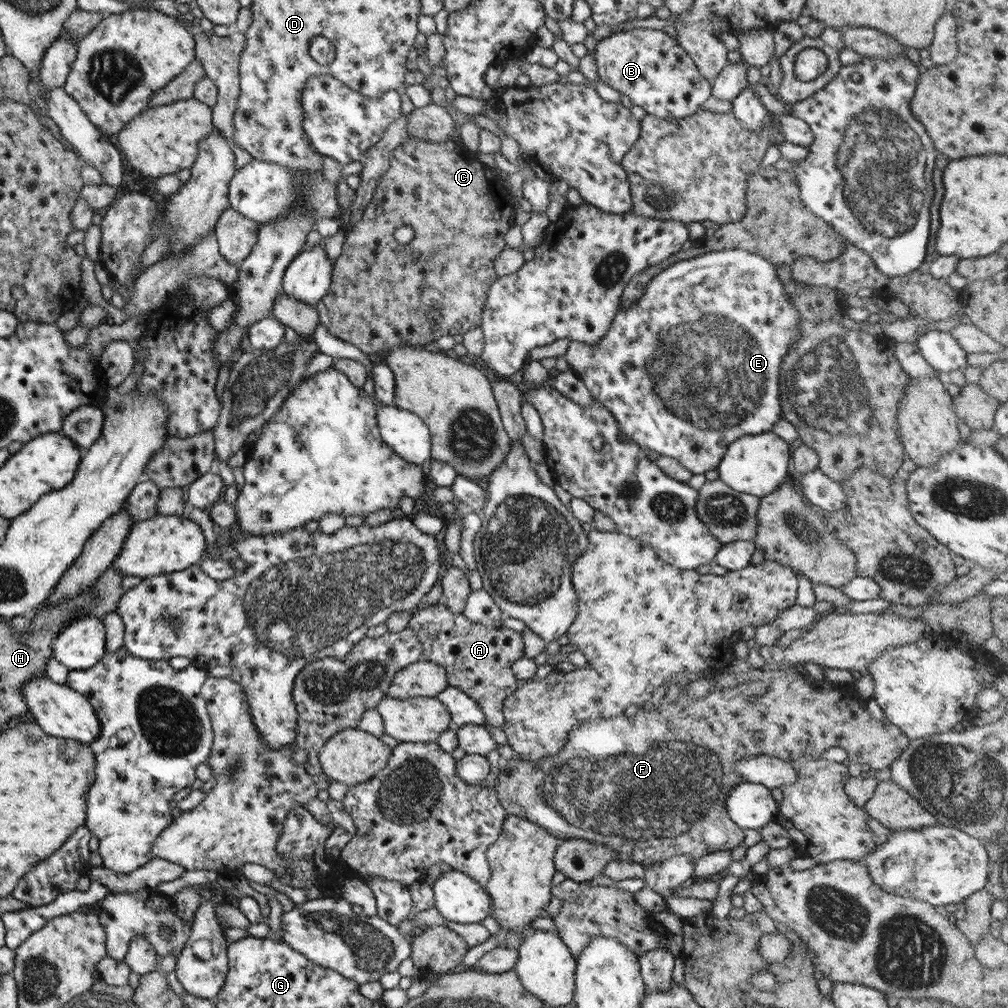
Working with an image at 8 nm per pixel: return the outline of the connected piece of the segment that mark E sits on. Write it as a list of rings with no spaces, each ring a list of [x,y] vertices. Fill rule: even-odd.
[[[720,249],[708,251],[691,259],[675,262],[658,272],[645,284],[641,296],[631,302],[631,306],[620,306],[615,312],[605,336],[595,344],[589,346],[583,342],[570,341],[563,352],[563,358],[568,368],[575,373],[589,395],[607,408],[620,427],[620,436],[623,440],[629,440],[639,448],[651,450],[659,456],[669,456],[682,468],[685,468],[691,475],[704,474],[707,471],[716,470],[727,446],[737,438],[746,435],[757,435],[771,431],[771,428],[780,419],[779,409],[779,367],[787,349],[799,334],[799,314],[789,304],[788,294],[783,289],[782,282],[777,277],[777,272],[772,264],[769,264],[763,256],[754,252],[747,252],[741,249]]]

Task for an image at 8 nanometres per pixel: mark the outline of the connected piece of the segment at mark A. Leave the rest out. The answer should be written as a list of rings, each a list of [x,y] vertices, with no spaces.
[[[441,600],[417,611],[407,622],[421,644],[423,660],[443,667],[446,682],[472,698],[484,714],[484,722],[503,726],[502,704],[517,687],[511,663],[523,657],[523,640],[519,632],[499,627],[485,627],[467,619],[463,613],[451,613]]]

